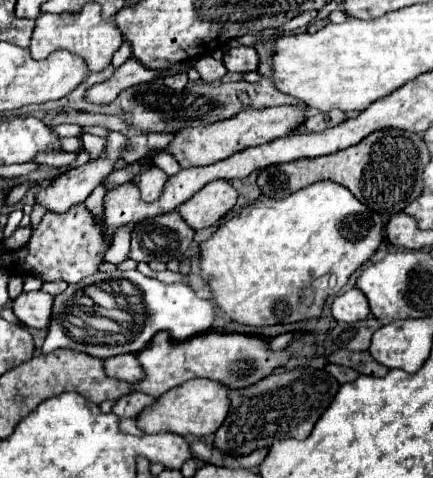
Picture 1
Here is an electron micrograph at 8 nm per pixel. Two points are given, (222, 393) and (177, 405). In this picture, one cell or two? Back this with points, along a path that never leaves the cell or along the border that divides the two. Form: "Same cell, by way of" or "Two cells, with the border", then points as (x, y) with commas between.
Same cell, by way of (177, 403)

